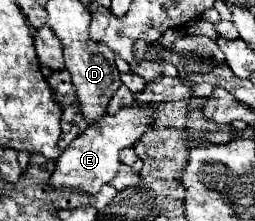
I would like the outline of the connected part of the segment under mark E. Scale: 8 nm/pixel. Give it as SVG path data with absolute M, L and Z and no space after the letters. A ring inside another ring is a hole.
M130 106L130 108L122 108L120 112L116 112L114 116L106 114L104 120L100 120L100 124L88 126L60 156L60 160L56 162L56 170L50 176L50 188L72 188L72 190L80 190L84 194L96 194L104 184L108 184L118 168L120 168L120 160L118 154L122 148L132 146L142 132L146 130L146 124L152 122L150 110L140 110L138 106Z

